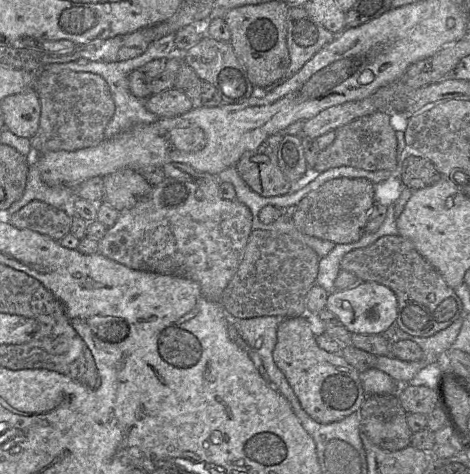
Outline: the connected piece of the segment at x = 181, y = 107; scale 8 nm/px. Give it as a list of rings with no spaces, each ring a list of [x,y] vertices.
[[[175,88],[150,95],[144,102],[146,108],[159,118],[173,118],[185,114],[198,104]]]

